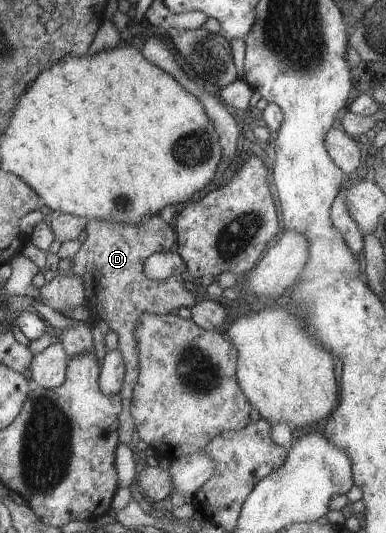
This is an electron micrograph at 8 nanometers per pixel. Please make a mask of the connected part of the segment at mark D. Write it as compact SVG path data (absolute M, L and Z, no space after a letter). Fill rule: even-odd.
M159 214L144 220L141 225L110 223L89 219L84 226L85 240L73 256L58 262L61 275L79 277L84 286L86 304L94 321L103 319L108 329L118 338L116 349L124 362L124 377L118 392L122 409L117 415L118 442L129 445L133 434L133 419L130 413L132 390L138 375L137 347L134 341L134 328L139 315L151 313L166 315L176 313L180 306L190 309L198 301L183 287L178 276L153 280L142 273L144 260L153 253L166 253L175 247L174 229L161 220Z

